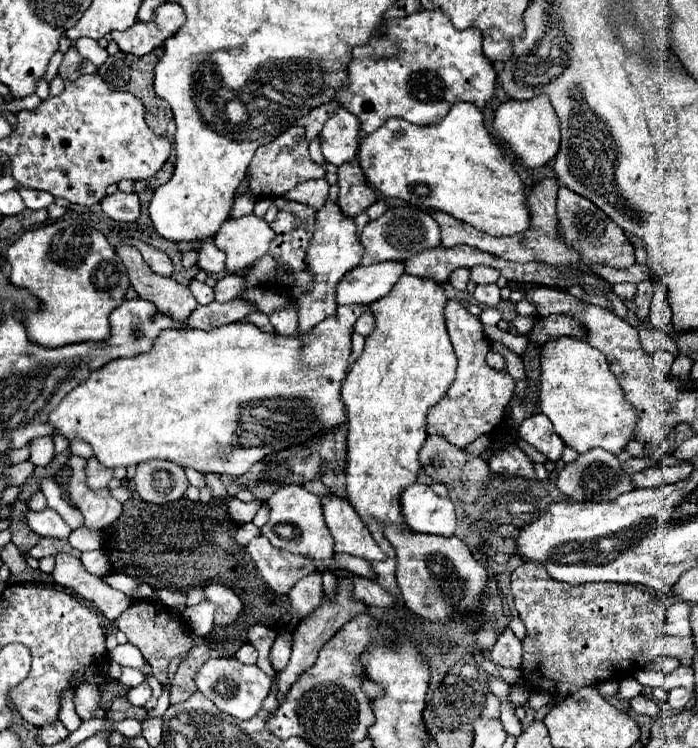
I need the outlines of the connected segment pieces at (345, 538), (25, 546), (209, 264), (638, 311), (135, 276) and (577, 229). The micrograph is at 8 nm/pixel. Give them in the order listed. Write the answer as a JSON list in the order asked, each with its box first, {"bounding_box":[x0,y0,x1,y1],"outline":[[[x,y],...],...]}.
[{"bounding_box":[322,494,386,562],"outline":[[[332,494],[330,498],[322,498],[322,506],[328,530],[334,538],[336,554],[352,554],[368,562],[386,560],[386,554],[374,542],[368,526],[362,522],[348,500]]]},{"bounding_box":[10,498,40,556],"outline":[[[18,498],[18,500],[14,502],[14,512],[12,512],[12,516],[10,516],[10,520],[12,520],[12,524],[10,524],[12,542],[18,546],[18,550],[20,550],[22,556],[26,556],[28,550],[30,550],[32,546],[36,546],[38,540],[40,540],[40,536],[34,534],[34,532],[30,532],[28,524],[22,520],[22,516],[24,516],[26,510],[28,510],[26,502],[24,502],[22,498]]]},{"bounding_box":[198,242,224,274],"outline":[[[204,242],[198,250],[198,266],[206,274],[220,274],[224,272],[224,254],[214,246],[214,242]]]},{"bounding_box":[634,282,654,322],"outline":[[[640,282],[638,284],[638,292],[634,296],[634,316],[642,322],[648,320],[648,312],[650,312],[650,302],[652,302],[652,294],[654,294],[654,288],[652,288],[652,282]]]},{"bounding_box":[114,242,196,322],"outline":[[[116,242],[114,250],[122,258],[130,278],[130,286],[138,292],[140,298],[154,302],[156,308],[162,310],[162,314],[168,314],[174,320],[184,322],[190,316],[190,310],[194,310],[196,300],[186,286],[178,284],[172,278],[162,278],[154,274],[150,266],[142,260],[142,254],[136,246]]]},{"bounding_box":[558,186,634,268],"outline":[[[566,186],[558,190],[558,220],[560,220],[560,234],[568,246],[576,248],[580,258],[590,264],[610,264],[614,268],[628,268],[634,260],[634,246],[626,238],[624,230],[616,226],[606,214],[602,218],[602,210],[594,206],[588,198],[570,192]]]}]

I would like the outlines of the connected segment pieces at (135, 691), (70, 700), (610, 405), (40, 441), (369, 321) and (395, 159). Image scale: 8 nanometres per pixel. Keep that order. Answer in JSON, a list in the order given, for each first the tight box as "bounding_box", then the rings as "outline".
[{"bounding_box":[126,682,152,706],"outline":[[[146,682],[130,688],[128,694],[126,694],[126,698],[130,698],[130,702],[134,702],[136,706],[144,706],[150,700],[150,696],[152,696],[152,690],[150,690],[150,686]]]},{"bounding_box":[60,688,80,732],"outline":[[[74,688],[68,690],[68,694],[62,694],[62,700],[60,700],[60,722],[70,730],[74,732],[78,726],[80,726],[80,716],[76,714],[74,710]]]},{"bounding_box":[540,336,636,454],"outline":[[[560,336],[548,340],[540,348],[540,364],[540,412],[550,418],[556,434],[578,454],[592,448],[604,448],[612,454],[622,452],[632,440],[636,416],[630,406],[626,406],[622,388],[618,386],[616,376],[610,372],[606,356],[584,340]]]},{"bounding_box":[30,436,54,466],"outline":[[[42,436],[42,438],[34,438],[34,442],[30,442],[30,462],[34,466],[46,466],[52,458],[54,458],[54,444],[52,444],[52,436]]]},{"bounding_box":[354,312,374,336],"outline":[[[362,312],[360,318],[354,324],[354,332],[362,334],[362,336],[368,336],[370,330],[374,330],[374,316],[370,312]]]},{"bounding_box":[358,102,530,236],"outline":[[[470,102],[454,104],[446,118],[432,126],[416,126],[406,120],[388,120],[374,134],[364,138],[358,156],[368,182],[386,198],[400,198],[412,206],[446,212],[492,236],[512,236],[528,230],[530,226],[526,184],[516,172],[514,162],[502,152],[498,142],[486,130],[480,108]]]}]

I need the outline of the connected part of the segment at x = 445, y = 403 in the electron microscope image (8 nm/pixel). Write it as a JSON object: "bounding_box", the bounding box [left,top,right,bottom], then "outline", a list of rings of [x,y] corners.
{"bounding_box":[426,300,514,448],"outline":[[[450,300],[446,304],[444,314],[446,314],[446,328],[450,334],[450,342],[458,356],[458,370],[456,370],[454,384],[450,384],[446,396],[430,408],[426,434],[428,436],[440,434],[450,444],[458,448],[466,448],[478,436],[490,434],[505,422],[502,412],[506,412],[506,406],[512,400],[514,380],[508,372],[498,372],[486,364],[486,354],[490,350],[490,344],[486,344],[482,322],[476,316],[472,316],[456,300]]]}

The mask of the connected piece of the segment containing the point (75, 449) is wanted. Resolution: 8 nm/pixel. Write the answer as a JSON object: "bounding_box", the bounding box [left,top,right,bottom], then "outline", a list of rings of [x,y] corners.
{"bounding_box":[70,438,92,458],"outline":[[[80,438],[70,440],[70,450],[72,450],[72,454],[76,454],[76,456],[84,456],[84,458],[90,458],[90,456],[92,456],[92,446],[90,446],[88,442],[80,440]]]}

